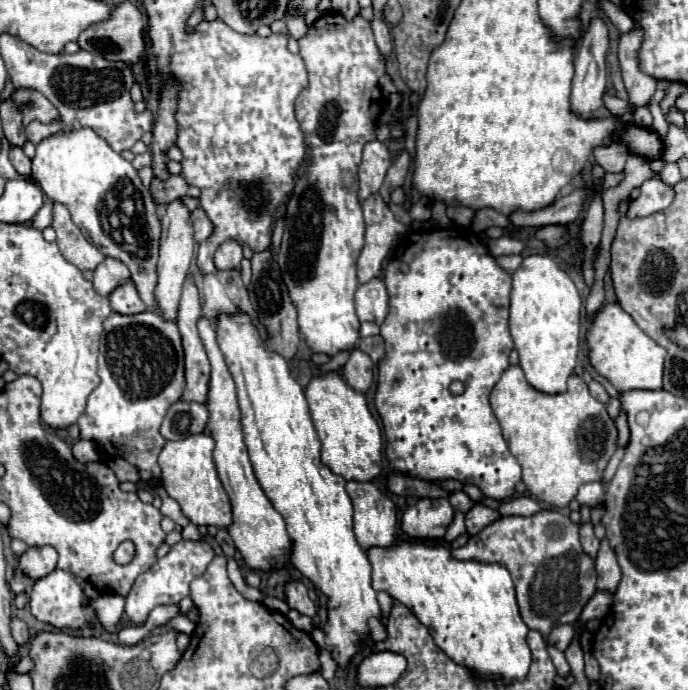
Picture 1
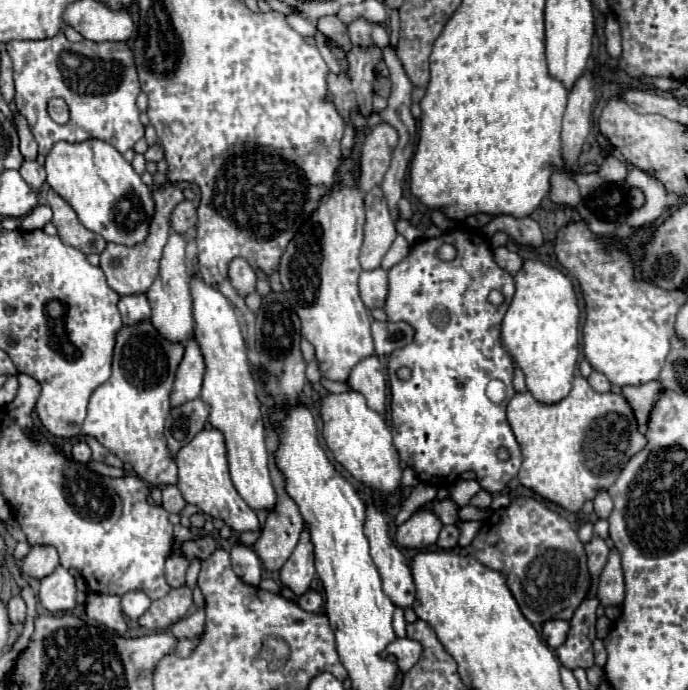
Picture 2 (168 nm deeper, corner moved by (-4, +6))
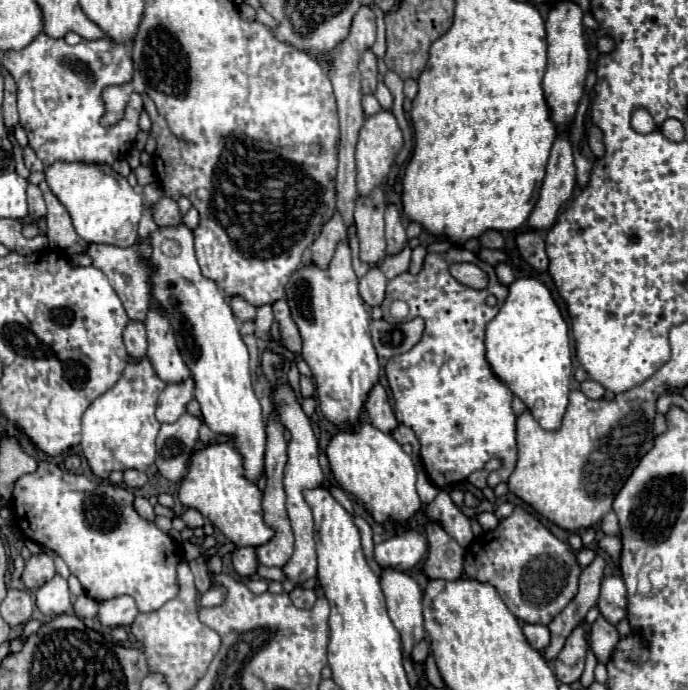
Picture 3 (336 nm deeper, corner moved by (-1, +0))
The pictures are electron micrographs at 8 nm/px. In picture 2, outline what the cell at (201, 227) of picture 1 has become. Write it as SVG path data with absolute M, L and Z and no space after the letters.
M183 200L171 214L173 232L185 234L189 228L197 226L197 206L191 200Z

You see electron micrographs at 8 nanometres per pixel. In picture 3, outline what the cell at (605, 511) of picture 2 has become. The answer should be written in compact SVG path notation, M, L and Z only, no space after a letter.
M608 512L602 518L602 532L606 536L620 536L620 524L618 524L618 518L616 518L614 512Z

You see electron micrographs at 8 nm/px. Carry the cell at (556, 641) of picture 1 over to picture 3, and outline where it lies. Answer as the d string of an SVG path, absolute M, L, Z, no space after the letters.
M524 624L524 626L522 626L522 632L524 632L526 642L528 642L534 650L542 650L542 648L548 646L550 632L548 632L546 626L542 626L542 624Z

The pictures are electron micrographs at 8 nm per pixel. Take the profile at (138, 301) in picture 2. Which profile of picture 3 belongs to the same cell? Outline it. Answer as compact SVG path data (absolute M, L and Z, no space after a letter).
M130 322L124 330L124 344L126 344L126 350L128 350L128 358L132 362L140 362L144 356L146 356L146 330L144 330L144 324L142 322Z

